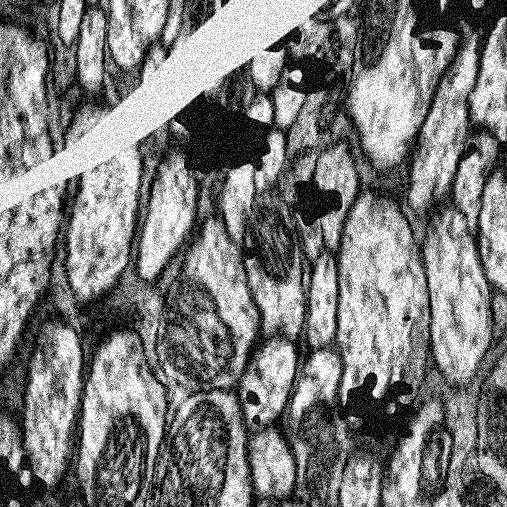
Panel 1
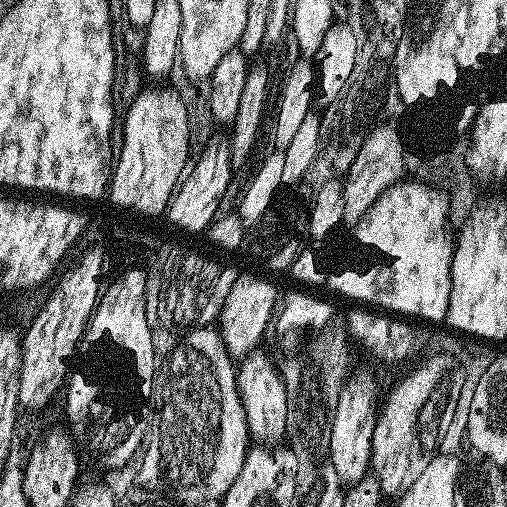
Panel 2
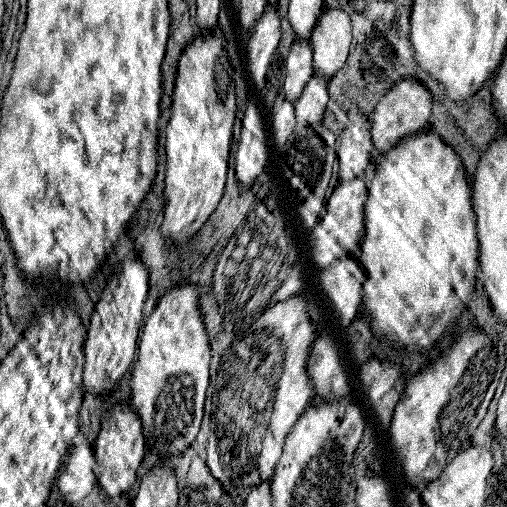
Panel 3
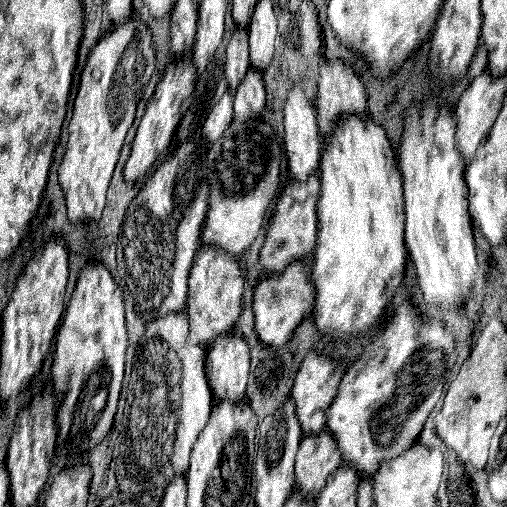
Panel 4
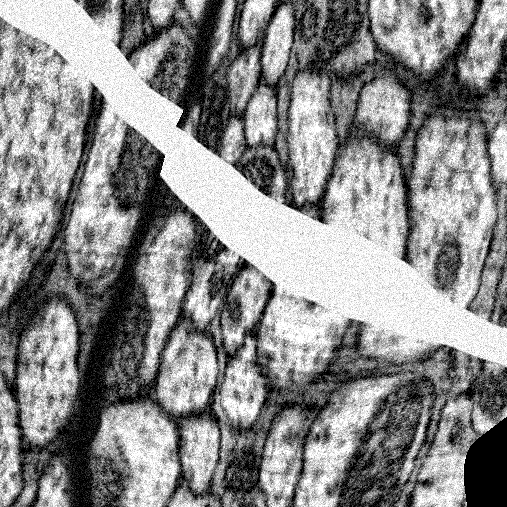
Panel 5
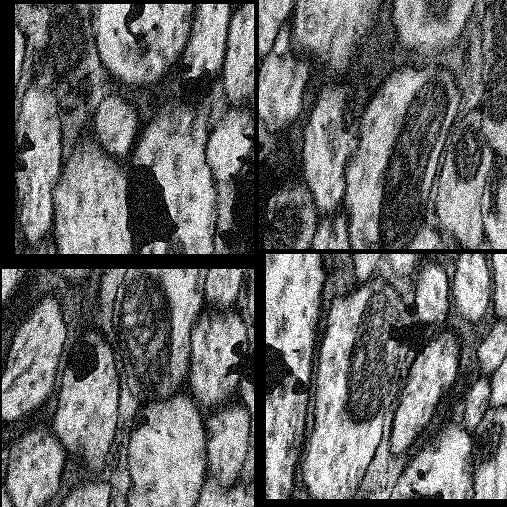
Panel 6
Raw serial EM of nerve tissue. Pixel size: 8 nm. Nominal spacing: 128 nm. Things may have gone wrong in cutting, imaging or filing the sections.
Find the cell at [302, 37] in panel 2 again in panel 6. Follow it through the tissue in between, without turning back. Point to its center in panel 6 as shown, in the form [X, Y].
[506, 261]

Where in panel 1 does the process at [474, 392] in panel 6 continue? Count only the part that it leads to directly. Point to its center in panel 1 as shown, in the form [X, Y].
[241, 183]

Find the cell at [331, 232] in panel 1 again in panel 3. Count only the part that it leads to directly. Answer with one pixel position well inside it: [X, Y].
[404, 112]

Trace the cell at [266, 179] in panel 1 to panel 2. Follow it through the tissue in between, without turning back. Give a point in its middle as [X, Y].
[299, 154]

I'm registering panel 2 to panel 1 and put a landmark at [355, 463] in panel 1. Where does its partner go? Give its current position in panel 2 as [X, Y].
[351, 416]

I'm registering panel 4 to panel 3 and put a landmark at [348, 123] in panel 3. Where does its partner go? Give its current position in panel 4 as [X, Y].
[294, 124]

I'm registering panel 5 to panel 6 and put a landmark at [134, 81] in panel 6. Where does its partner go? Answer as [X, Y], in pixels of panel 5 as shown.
[409, 54]

